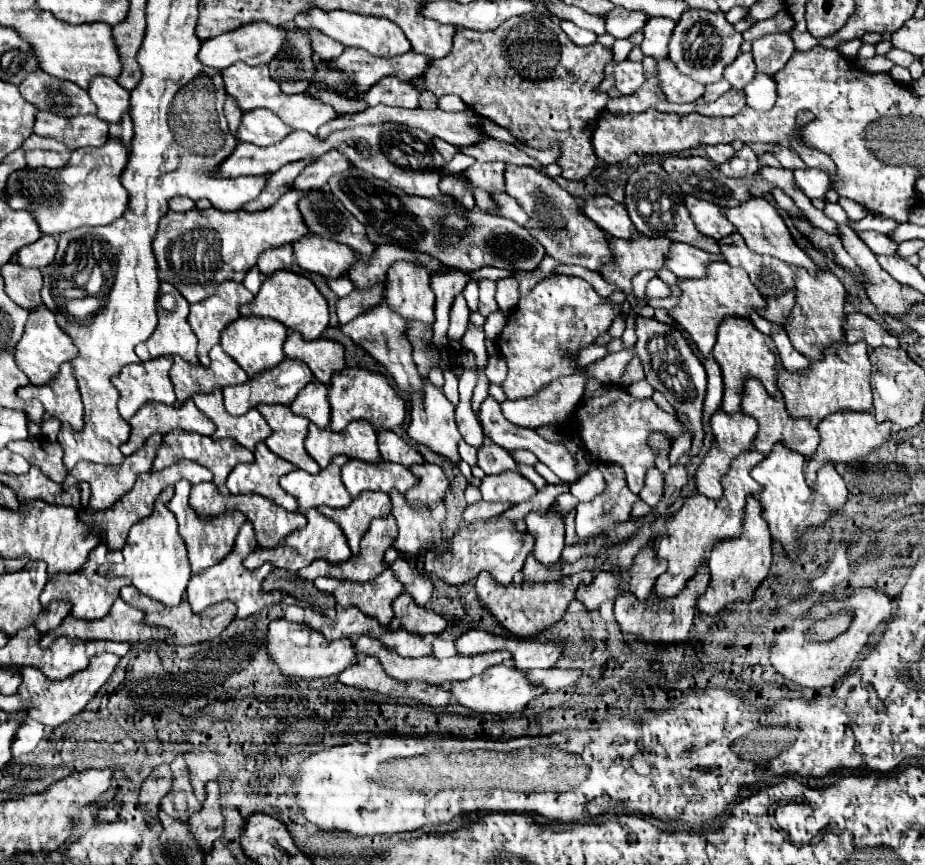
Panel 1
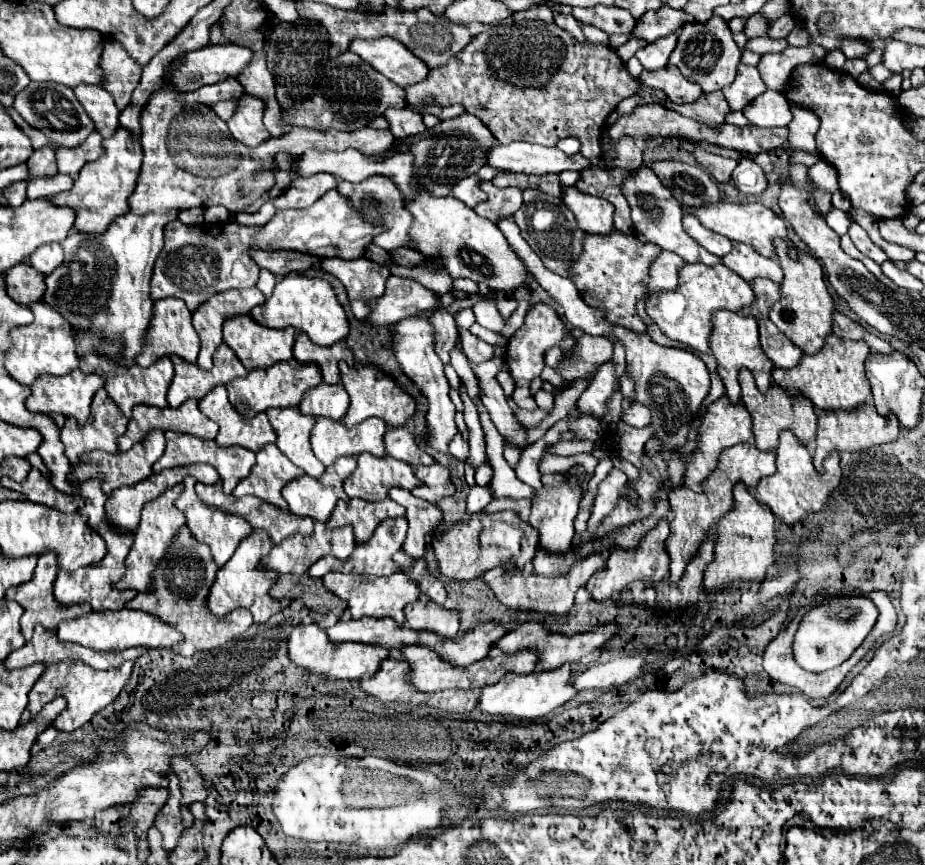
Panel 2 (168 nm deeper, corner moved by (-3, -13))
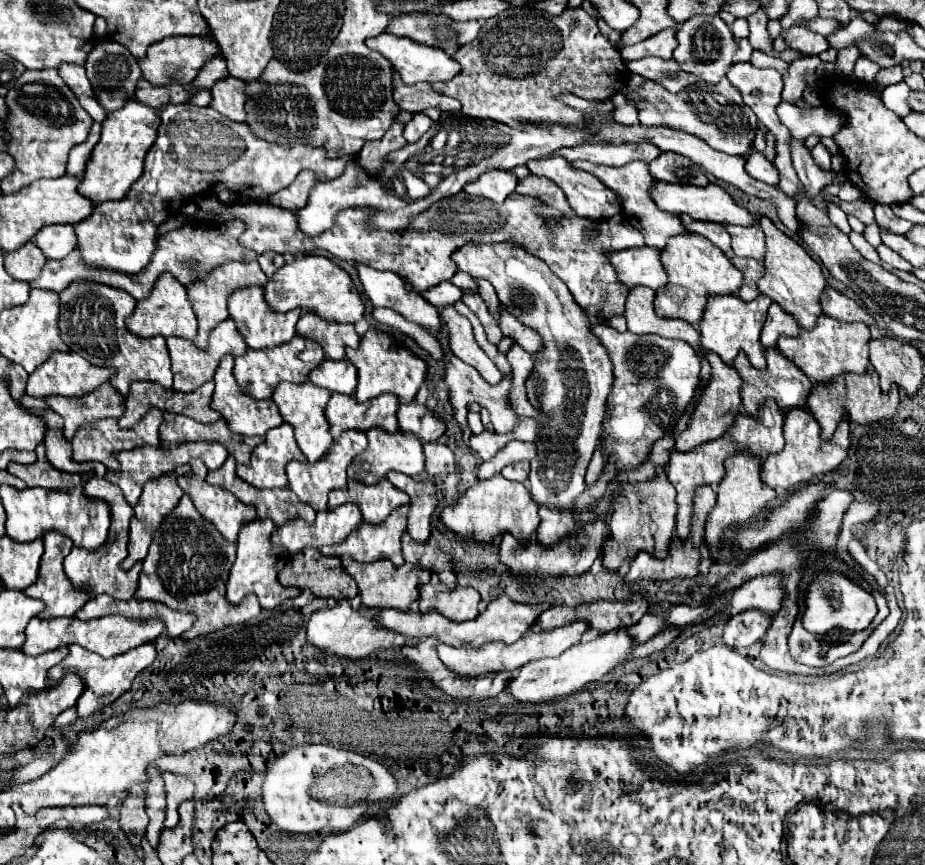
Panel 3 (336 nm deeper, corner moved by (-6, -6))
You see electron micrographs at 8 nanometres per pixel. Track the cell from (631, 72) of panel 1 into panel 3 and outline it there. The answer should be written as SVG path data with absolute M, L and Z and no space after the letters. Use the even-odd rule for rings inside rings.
M527 7L495 15L453 59L461 65L461 73L449 81L431 83L431 87L441 95L459 99L467 117L491 119L515 129L525 125L581 127L587 115L559 101L559 95L573 93L603 103L629 81L617 47L601 35L597 21L581 7L565 9L559 17Z

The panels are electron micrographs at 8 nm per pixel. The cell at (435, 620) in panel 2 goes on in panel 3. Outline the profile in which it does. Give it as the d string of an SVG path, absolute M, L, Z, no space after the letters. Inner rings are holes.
M427 583L427 585L419 587L419 611L427 613L427 611L435 609L455 623L475 619L479 601L481 601L479 593L471 587L467 587L467 589L457 587L453 591L449 591L441 583L439 585Z

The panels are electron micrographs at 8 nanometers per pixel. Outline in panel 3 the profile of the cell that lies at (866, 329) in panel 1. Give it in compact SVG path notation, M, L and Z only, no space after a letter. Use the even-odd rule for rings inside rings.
M827 287L825 295L821 295L821 307L823 307L825 315L839 319L843 323L857 323L857 321L861 321L865 325L875 323L875 319L863 307L859 307L853 299L845 297L843 293L835 291L833 287Z

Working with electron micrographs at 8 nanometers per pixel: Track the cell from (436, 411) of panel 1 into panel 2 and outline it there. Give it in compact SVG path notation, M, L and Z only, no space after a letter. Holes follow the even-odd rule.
M406 318L404 322L394 324L394 352L404 368L406 376L420 388L420 392L428 398L428 414L426 414L426 426L428 426L428 444L438 452L448 452L448 442L456 434L456 422L454 422L454 404L448 396L450 384L444 376L444 366L440 358L436 358L434 352L434 336L432 326L424 318Z

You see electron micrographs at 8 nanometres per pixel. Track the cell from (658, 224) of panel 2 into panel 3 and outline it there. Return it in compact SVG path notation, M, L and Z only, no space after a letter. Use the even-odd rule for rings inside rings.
M575 161L573 167L583 169L583 171L595 175L603 185L607 185L609 189L621 193L621 197L623 197L623 213L625 213L627 221L629 221L635 229L643 231L643 237L647 239L647 245L649 245L649 247L659 247L659 249L663 249L663 247L667 245L667 239L669 239L669 237L687 235L687 231L685 231L685 227L683 227L679 215L673 215L673 213L669 213L669 211L663 211L663 209L659 209L659 207L655 205L655 201L653 201L653 197L651 197L651 189L655 187L657 181L655 181L653 175L649 173L649 165L647 165L647 163L635 161L635 163L627 163L625 167L605 167L605 165L593 165L593 163L589 163L589 161Z

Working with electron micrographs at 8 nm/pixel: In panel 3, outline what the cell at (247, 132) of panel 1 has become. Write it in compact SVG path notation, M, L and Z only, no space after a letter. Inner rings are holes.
M235 77L223 79L223 81L215 83L215 89L211 89L211 95L213 95L213 99L211 99L209 107L213 107L215 111L219 111L221 115L225 115L231 121L245 123L247 93L245 93L243 81L235 79Z

